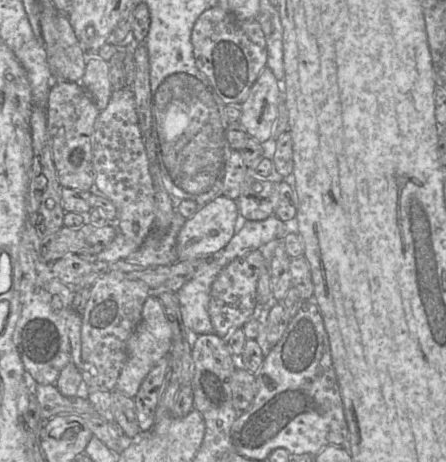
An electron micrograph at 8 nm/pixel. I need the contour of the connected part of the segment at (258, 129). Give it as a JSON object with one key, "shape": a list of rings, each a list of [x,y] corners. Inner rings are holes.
{"shape":[[[267,66],[262,70],[250,89],[247,99],[241,104],[240,123],[249,137],[264,143],[272,137],[273,125],[276,122],[278,105],[283,100],[282,84]]]}

